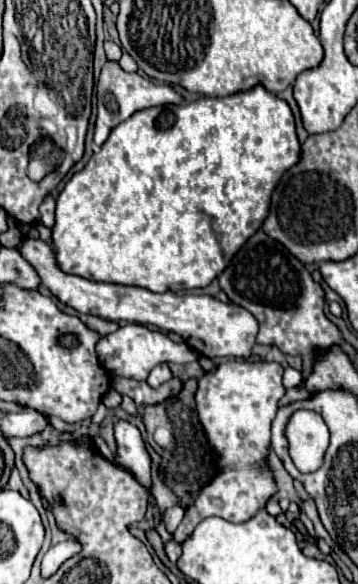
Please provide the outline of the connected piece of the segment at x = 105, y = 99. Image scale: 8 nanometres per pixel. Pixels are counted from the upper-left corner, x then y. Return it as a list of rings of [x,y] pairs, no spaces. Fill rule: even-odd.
[[[105,61],[95,89],[97,89],[97,123],[95,123],[95,143],[97,145],[103,145],[111,129],[117,127],[121,121],[129,119],[135,111],[155,107],[155,105],[181,103],[181,97],[169,85],[153,83],[149,77],[141,77],[139,73],[127,73],[119,67],[117,61]]]

